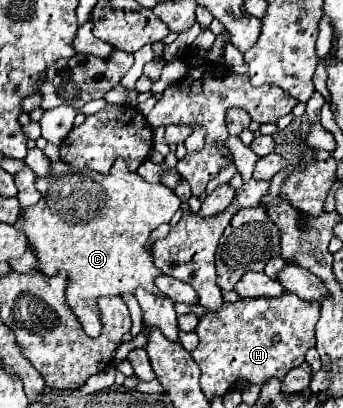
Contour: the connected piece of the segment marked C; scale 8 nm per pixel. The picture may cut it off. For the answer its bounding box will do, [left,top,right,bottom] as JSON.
[21,160,181,338]

